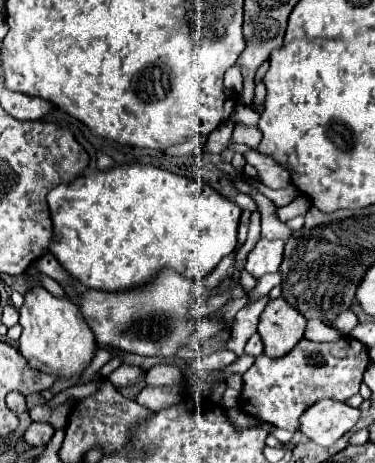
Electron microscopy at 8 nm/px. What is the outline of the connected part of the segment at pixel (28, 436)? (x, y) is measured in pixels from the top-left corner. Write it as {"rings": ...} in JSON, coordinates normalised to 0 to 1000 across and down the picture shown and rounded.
{"rings":[[[83,914],[77,927],[61,940],[61,952],[83,965],[104,965],[104,961],[125,961],[125,952],[141,944],[147,927],[125,914]]]}

